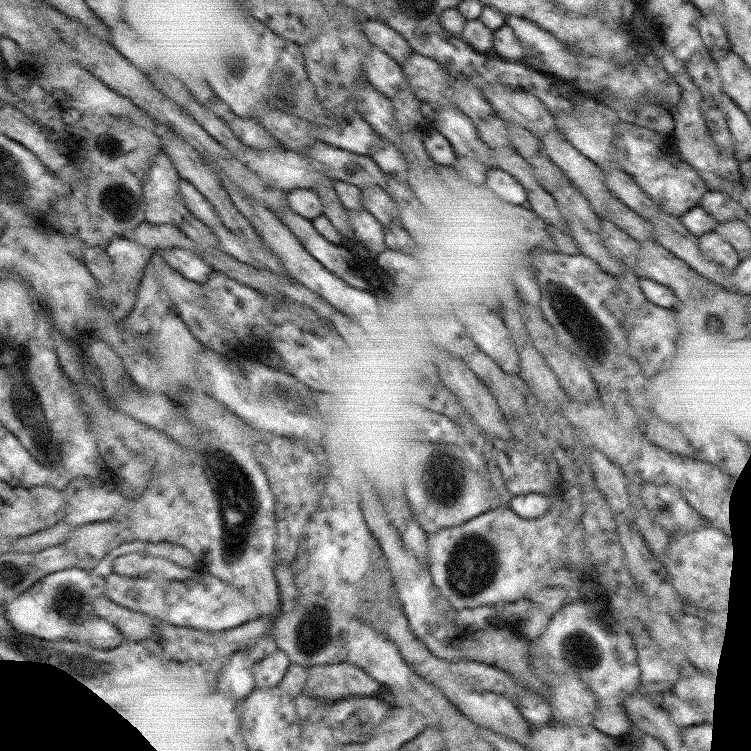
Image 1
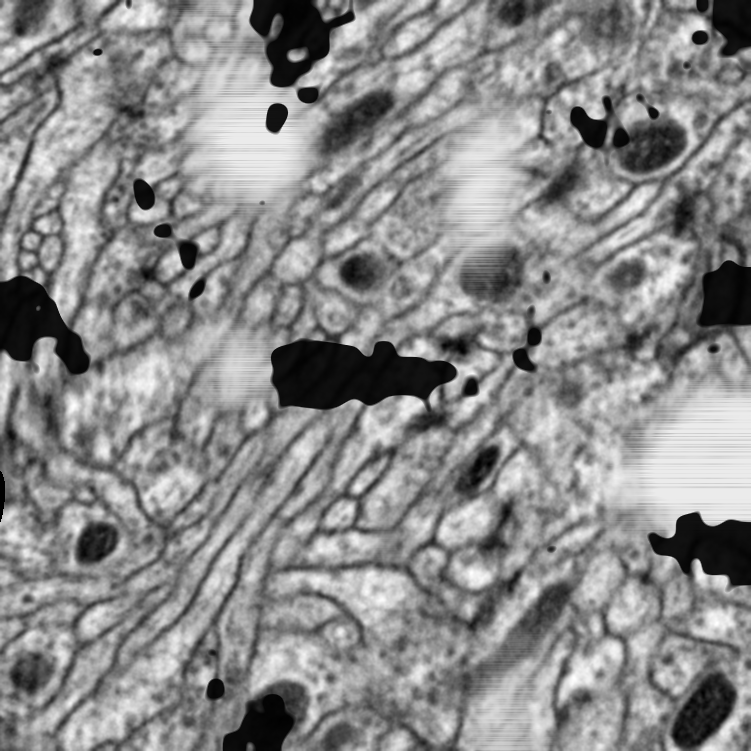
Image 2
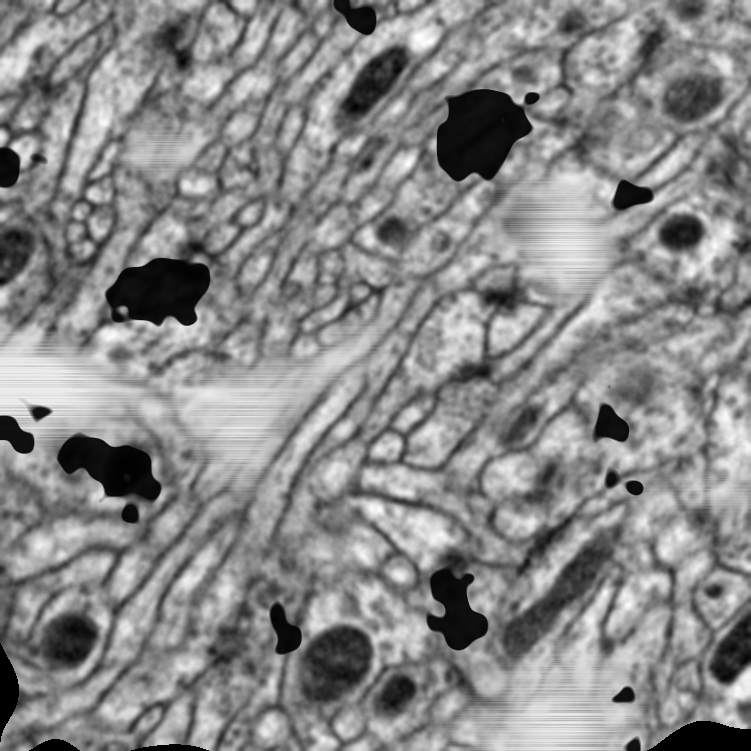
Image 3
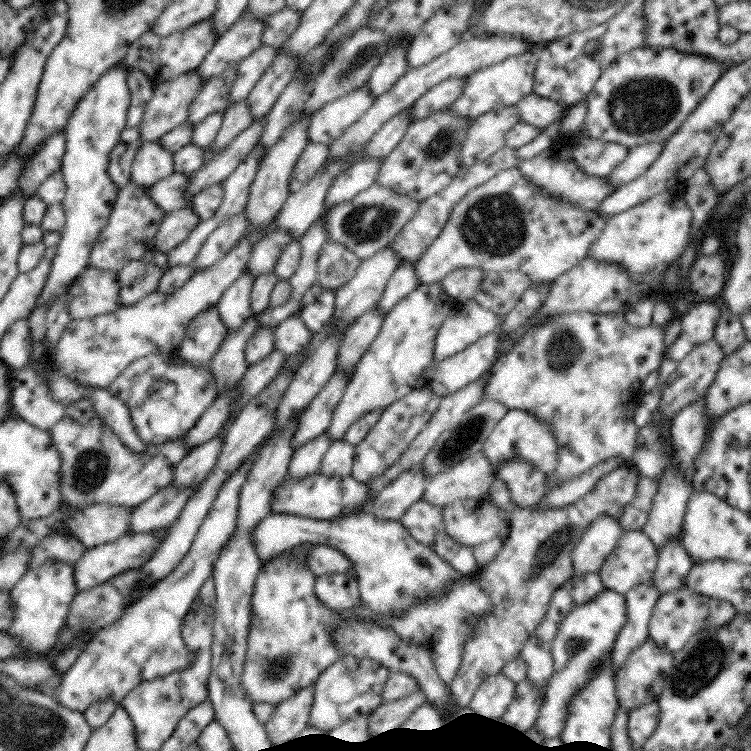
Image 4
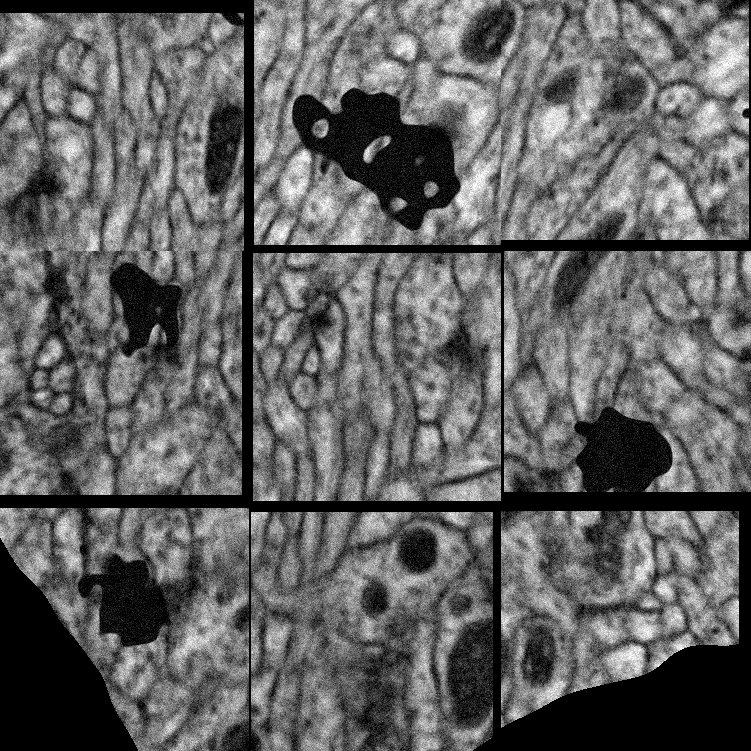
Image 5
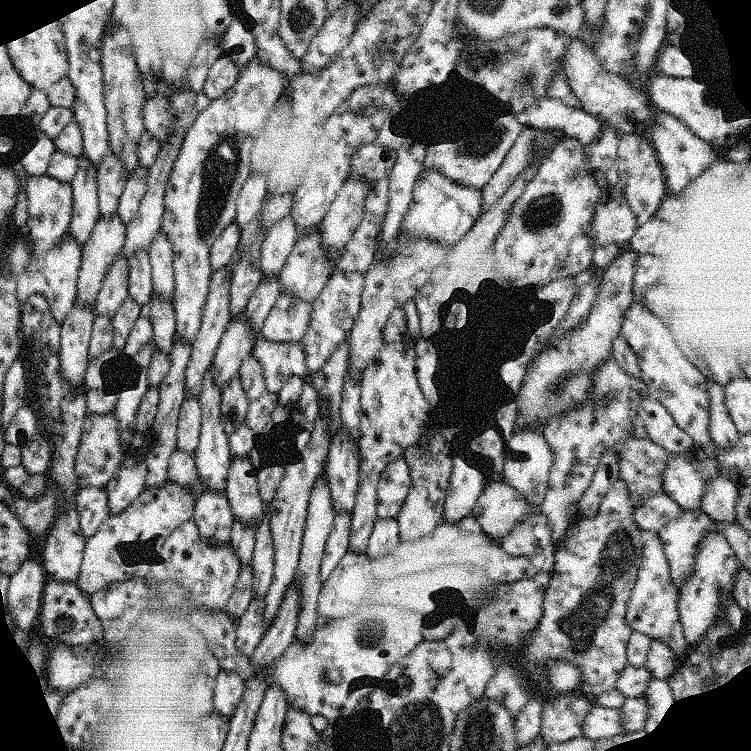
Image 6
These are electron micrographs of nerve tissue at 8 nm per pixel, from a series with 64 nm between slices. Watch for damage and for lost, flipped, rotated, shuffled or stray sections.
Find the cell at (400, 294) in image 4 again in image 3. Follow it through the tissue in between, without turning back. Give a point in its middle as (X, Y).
(422, 303)

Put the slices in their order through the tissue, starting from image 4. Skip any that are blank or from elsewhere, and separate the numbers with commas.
4, 2, 3, 6, 5, 1

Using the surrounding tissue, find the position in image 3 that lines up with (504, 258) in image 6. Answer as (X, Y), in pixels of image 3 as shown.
(631, 259)

